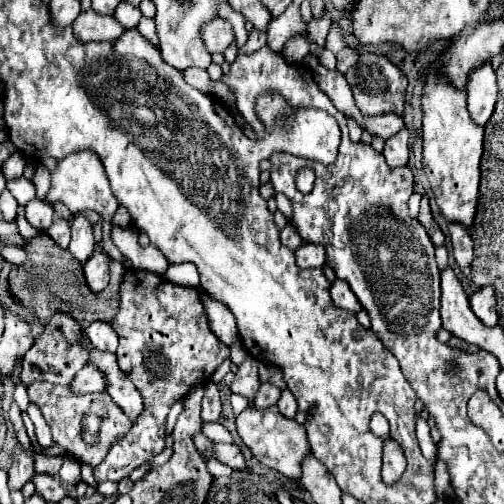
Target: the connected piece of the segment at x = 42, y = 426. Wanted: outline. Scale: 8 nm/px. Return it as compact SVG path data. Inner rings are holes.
M30 403L30 405L28 405L28 415L30 415L30 419L32 419L34 427L36 427L36 437L38 437L40 447L50 447L50 445L54 445L50 427L48 427L48 423L46 423L46 419L44 419L44 415L42 415L42 411L40 411L40 407L38 407L36 403Z

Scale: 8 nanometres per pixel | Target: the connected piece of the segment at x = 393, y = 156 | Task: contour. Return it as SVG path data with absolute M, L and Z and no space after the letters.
M406 127L402 131L398 131L394 137L386 139L382 153L384 153L390 167L402 167L408 163L408 155L410 155L408 139L410 139L410 133Z

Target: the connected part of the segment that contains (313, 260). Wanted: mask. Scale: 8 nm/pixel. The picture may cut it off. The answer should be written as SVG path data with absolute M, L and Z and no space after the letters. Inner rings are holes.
M304 243L302 249L296 251L296 263L298 263L302 269L324 267L324 265L326 265L326 249L322 249L322 245Z

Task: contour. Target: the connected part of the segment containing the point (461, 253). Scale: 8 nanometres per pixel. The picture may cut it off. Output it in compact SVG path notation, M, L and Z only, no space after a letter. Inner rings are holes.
M450 225L450 239L452 239L452 247L454 247L454 257L456 257L456 263L460 265L460 269L470 267L470 263L474 259L470 233L466 229L462 229L462 225Z

